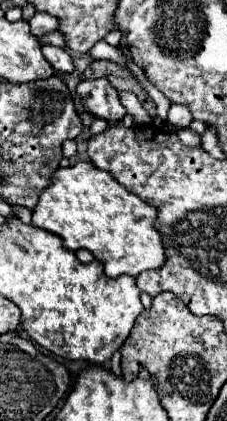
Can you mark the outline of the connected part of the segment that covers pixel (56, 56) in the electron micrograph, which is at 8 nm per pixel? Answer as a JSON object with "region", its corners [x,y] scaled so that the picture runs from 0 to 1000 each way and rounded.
{"region":[[[189,105],[181,109],[189,133],[207,138],[207,147],[251,166],[251,171],[322,171],[322,143],[295,128],[295,119],[278,114],[242,114],[225,105]]]}

